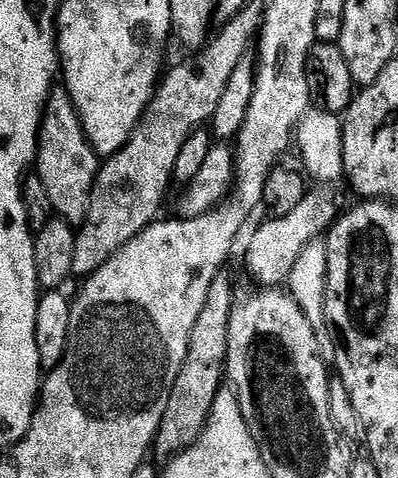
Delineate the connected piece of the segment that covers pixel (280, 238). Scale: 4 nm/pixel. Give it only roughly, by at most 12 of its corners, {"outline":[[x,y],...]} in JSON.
{"outline":[[308,190],[247,243],[247,271],[263,289],[286,284],[297,257],[341,207]]}

